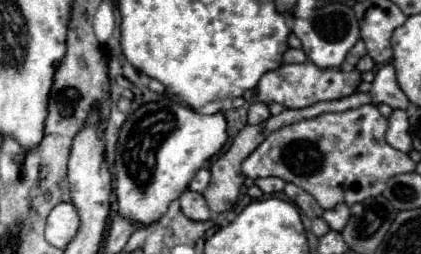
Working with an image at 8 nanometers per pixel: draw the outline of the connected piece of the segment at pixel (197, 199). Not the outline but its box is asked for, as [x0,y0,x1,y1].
[179,189,211,221]

